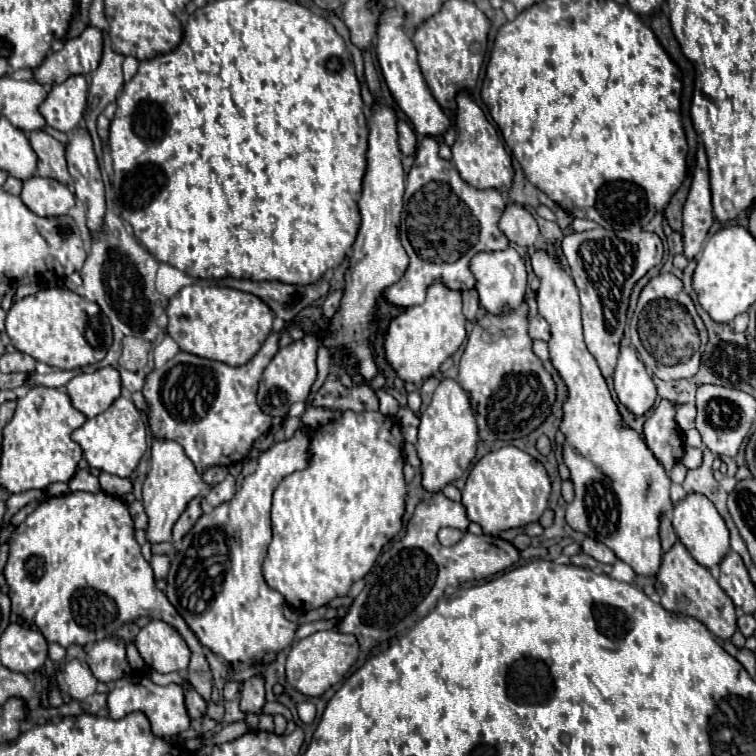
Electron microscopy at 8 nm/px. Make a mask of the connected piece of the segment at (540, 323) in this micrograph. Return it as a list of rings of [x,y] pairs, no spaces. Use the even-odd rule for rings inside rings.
[[[537,314],[537,316],[533,316],[533,318],[529,318],[529,336],[535,340],[535,338],[539,338],[539,340],[549,340],[549,324],[547,324],[547,320],[541,316],[541,314]]]

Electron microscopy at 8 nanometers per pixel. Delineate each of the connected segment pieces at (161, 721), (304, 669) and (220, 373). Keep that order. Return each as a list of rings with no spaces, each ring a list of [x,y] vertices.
[[[129,674],[129,676],[123,676],[121,680],[117,680],[113,684],[113,688],[109,690],[107,708],[109,708],[109,716],[113,720],[119,720],[119,718],[123,718],[131,712],[143,712],[151,722],[153,734],[159,736],[159,738],[175,736],[179,732],[189,730],[191,718],[189,718],[185,704],[183,704],[183,688],[177,686],[177,684],[157,686],[145,674]]]
[[[337,630],[315,632],[303,640],[297,640],[287,656],[287,682],[303,696],[321,696],[331,686],[339,684],[349,668],[355,664],[359,646],[355,636],[341,634]]]
[[[269,334],[261,350],[243,366],[227,366],[223,362],[179,352],[161,368],[153,368],[143,386],[151,436],[181,444],[199,474],[209,466],[241,462],[253,442],[271,430],[273,418],[259,408],[257,386],[265,366],[279,350],[277,340],[279,334]]]

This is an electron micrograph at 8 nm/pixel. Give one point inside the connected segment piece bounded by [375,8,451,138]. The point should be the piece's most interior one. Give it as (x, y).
(397, 56)

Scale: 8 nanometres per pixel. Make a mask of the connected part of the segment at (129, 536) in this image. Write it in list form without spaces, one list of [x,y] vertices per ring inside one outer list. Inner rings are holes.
[[[71,492],[43,502],[11,534],[11,552],[3,574],[9,584],[9,598],[13,604],[11,610],[23,616],[25,620],[33,622],[47,638],[47,642],[57,642],[63,648],[71,644],[85,646],[87,642],[99,642],[111,636],[125,622],[133,622],[139,616],[167,622],[185,638],[191,650],[187,682],[203,700],[211,700],[213,674],[203,656],[203,646],[193,636],[193,632],[189,632],[185,620],[181,620],[181,616],[169,604],[169,600],[165,600],[165,594],[155,588],[153,570],[141,556],[141,546],[135,542],[133,520],[129,516],[129,510],[117,496],[111,496],[107,492]]]

